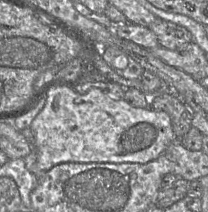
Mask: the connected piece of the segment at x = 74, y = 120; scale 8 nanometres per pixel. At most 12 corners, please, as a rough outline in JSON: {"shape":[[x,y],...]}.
{"shape":[[52,87],[30,129],[37,167],[146,164],[166,112]]}

